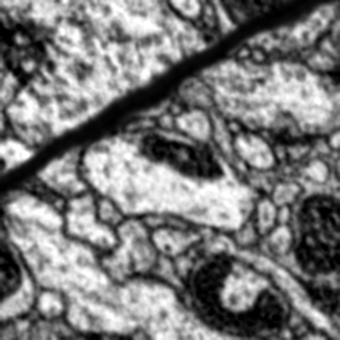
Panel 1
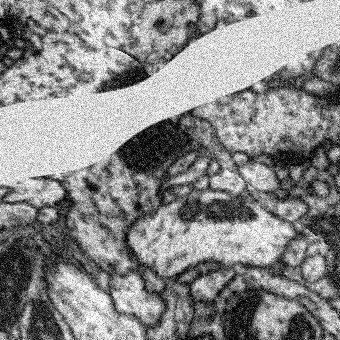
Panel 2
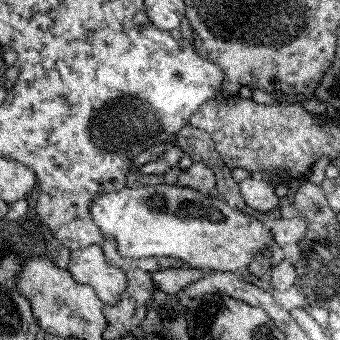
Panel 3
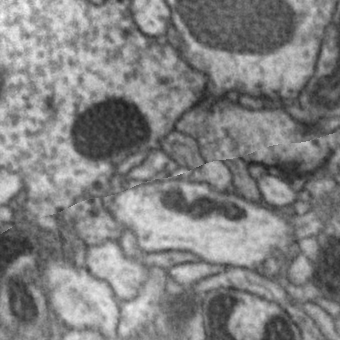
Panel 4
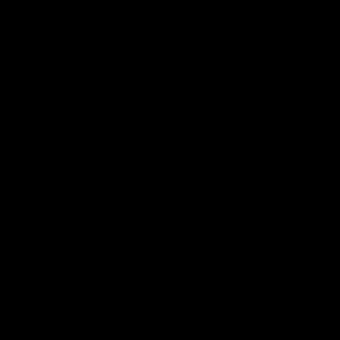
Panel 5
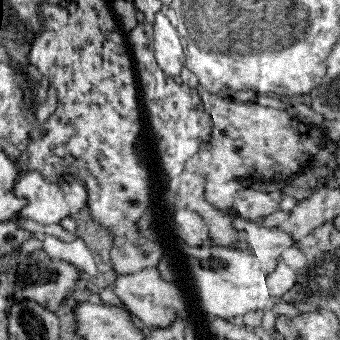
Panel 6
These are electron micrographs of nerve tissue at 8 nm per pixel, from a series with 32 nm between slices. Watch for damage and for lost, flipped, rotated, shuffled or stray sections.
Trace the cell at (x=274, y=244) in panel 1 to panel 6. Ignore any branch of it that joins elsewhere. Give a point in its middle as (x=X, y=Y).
(x=282, y=281)

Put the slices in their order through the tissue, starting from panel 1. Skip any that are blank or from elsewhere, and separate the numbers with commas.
1, 2, 3, 4, 6

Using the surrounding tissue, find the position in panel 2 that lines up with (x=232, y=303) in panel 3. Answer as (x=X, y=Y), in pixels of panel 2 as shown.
(x=267, y=297)

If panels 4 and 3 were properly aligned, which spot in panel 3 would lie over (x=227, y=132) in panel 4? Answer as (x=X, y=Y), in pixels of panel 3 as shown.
(x=242, y=127)

